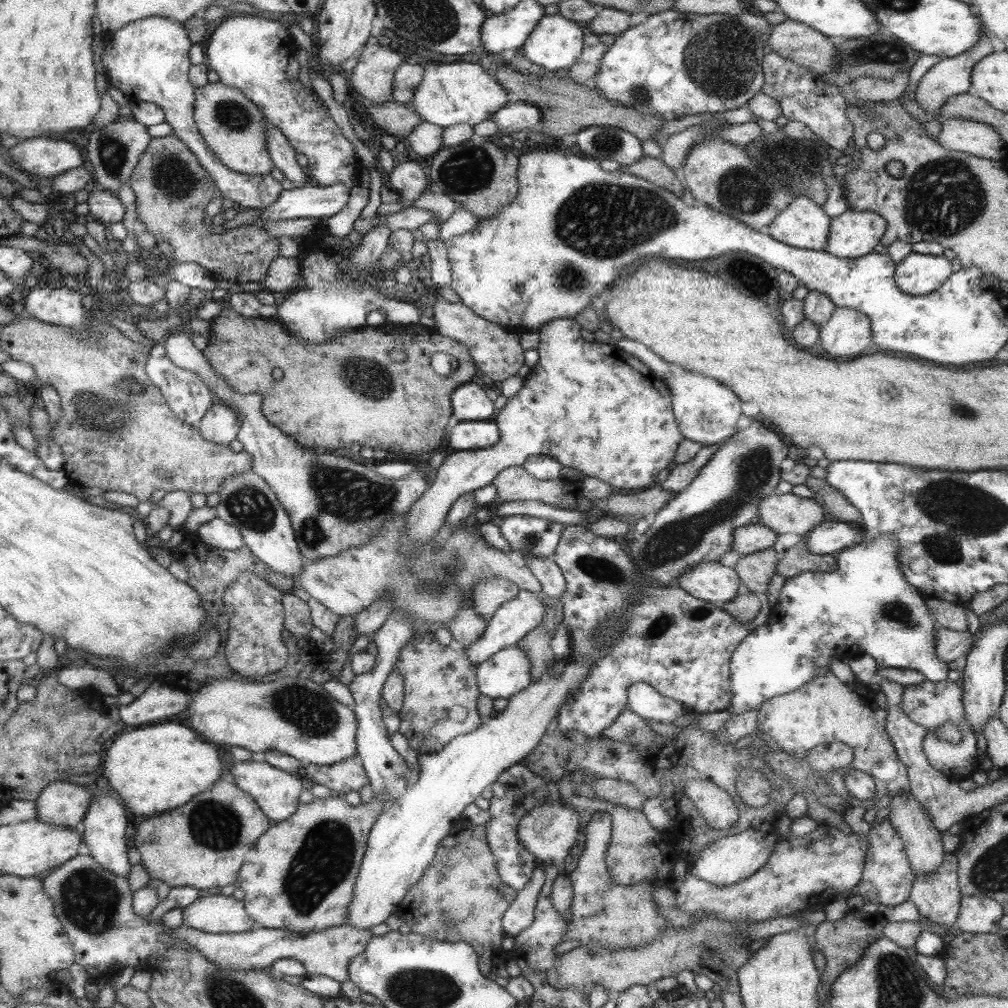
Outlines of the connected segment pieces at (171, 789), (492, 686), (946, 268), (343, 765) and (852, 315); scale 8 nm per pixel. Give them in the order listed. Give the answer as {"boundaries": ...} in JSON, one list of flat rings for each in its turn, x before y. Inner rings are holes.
{"boundaries":[[[169,722,151,728,149,726,130,728,127,732,117,735,106,749,100,773,108,779,113,790,124,799,124,804,131,813,137,816,155,816,182,807,193,796,209,790,219,782,223,772,223,762,219,755,221,754,217,754,217,750,211,744,197,740,197,734,191,730,191,726]],[[504,646,477,665,478,691,492,699,508,699,530,686,530,668,523,649]],[[911,251,894,269,894,280,903,293,929,295,952,274,951,263,943,255,931,256]],[[357,754,329,766,304,764,304,776,315,784,322,784,334,795,339,796,344,796,350,790,358,792,368,781]],[[836,308,827,322,818,330,821,350,832,356,833,360,859,357,871,344,869,317,854,308]]]}

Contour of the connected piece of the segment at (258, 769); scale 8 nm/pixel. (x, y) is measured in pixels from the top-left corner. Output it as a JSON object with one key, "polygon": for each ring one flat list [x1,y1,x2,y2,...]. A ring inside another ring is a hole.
{"polygon":[[241,761,231,768,234,784,249,796,254,797,255,804,262,809,262,813,269,819,281,822,289,819,297,810,297,796,301,790,301,782,294,775,287,774,283,769,277,770,274,765,266,761]]}

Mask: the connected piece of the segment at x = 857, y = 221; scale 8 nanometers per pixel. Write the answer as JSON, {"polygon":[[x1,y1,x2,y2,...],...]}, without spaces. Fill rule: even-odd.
{"polygon":[[847,209,829,223,823,252,843,258,869,254,886,230,886,221,878,213]]}

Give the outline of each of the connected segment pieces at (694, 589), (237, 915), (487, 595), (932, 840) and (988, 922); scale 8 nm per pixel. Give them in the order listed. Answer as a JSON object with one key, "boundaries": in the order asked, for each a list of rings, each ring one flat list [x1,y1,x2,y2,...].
{"boundaries":[[[717,561,695,563,690,570,682,572,677,582,691,597,720,606,731,602,742,591,735,569,723,566]],[[209,895,183,909,183,922,211,934,241,933,253,926,253,919,245,911,243,902,233,900,231,895]],[[499,578,479,580,471,594,473,611,487,623,504,603,514,600,518,592,514,581]],[[902,792,902,794,893,797,889,804,891,810,886,818,894,825,895,830,901,837,905,845,906,856,909,858,911,872,914,873,914,878,917,878,922,874,935,872,942,865,945,853,941,847,941,834,930,821,925,808,922,808,922,805,912,795,909,799,905,799,903,796,906,794,909,794,909,792]],[[963,896,961,910,953,928,957,932,987,934,997,932,1003,916,1001,905,984,896]]]}

